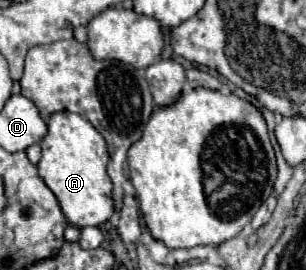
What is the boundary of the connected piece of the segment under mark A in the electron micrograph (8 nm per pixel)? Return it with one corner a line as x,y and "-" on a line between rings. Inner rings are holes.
62,111
48,119
48,135
40,145
42,159
38,163
38,173
56,195
68,223
78,229
106,223
116,209
112,199
112,179
106,173
108,149
104,137
84,117

